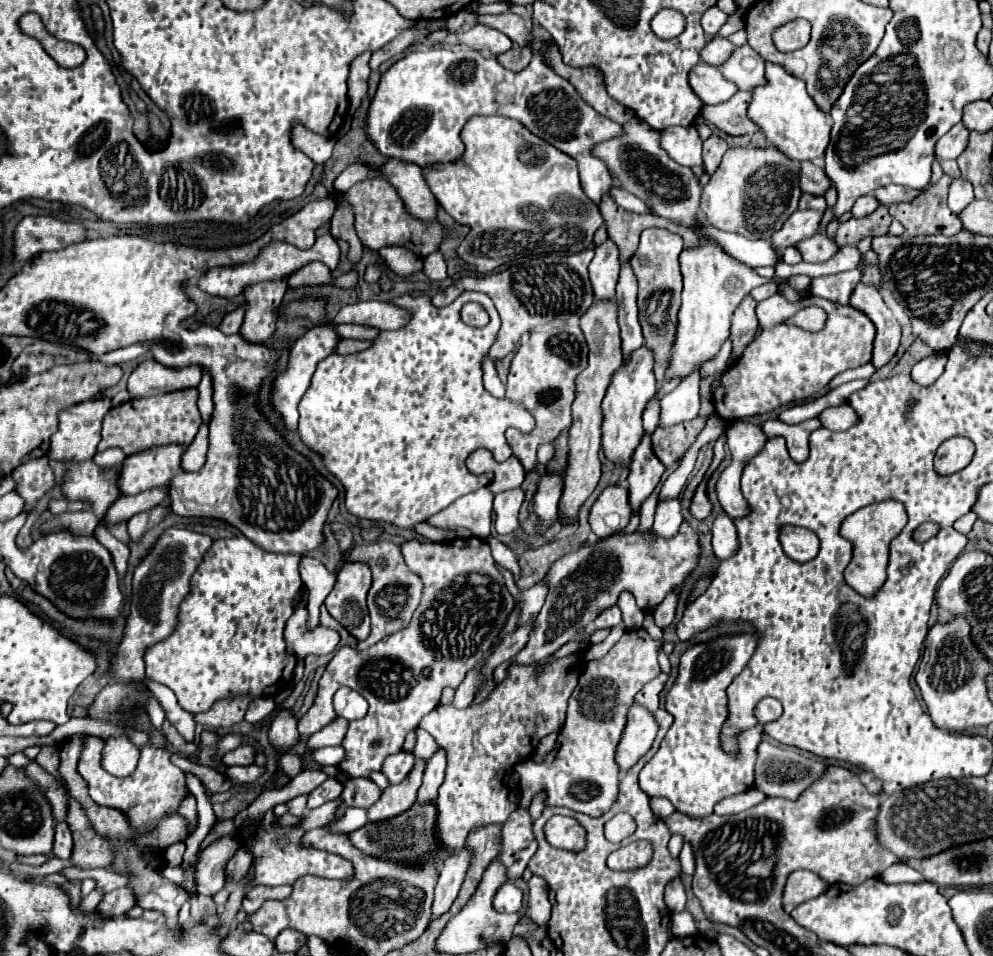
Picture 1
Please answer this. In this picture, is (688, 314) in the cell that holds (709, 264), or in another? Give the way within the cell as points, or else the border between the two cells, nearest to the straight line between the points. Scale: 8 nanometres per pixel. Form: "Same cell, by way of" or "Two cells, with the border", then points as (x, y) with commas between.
Same cell, by way of (705, 292)

